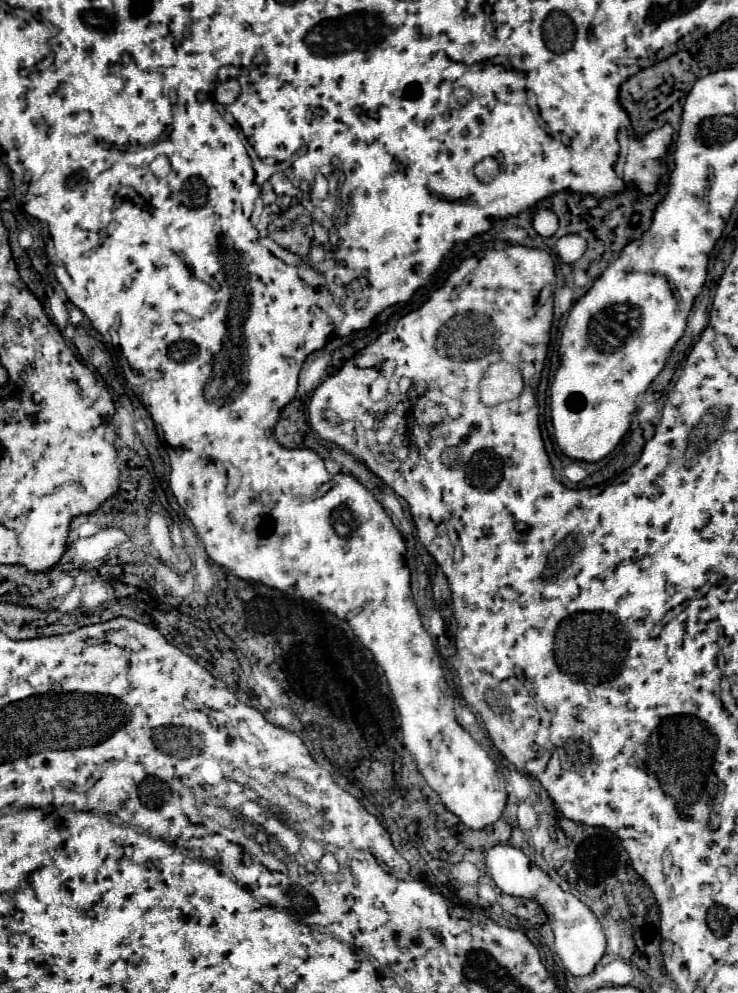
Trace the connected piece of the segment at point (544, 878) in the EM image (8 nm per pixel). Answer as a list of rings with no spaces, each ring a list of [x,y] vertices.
[[[491,846],[485,852],[485,864],[487,872],[493,878],[495,886],[509,896],[523,896],[539,902],[543,910],[547,912],[553,934],[555,934],[555,952],[563,960],[565,968],[573,976],[587,976],[593,972],[601,956],[605,954],[605,934],[601,922],[595,918],[595,914],[573,894],[563,892],[557,882],[553,882],[541,868],[531,864],[531,860],[523,854],[523,850],[513,846]]]

